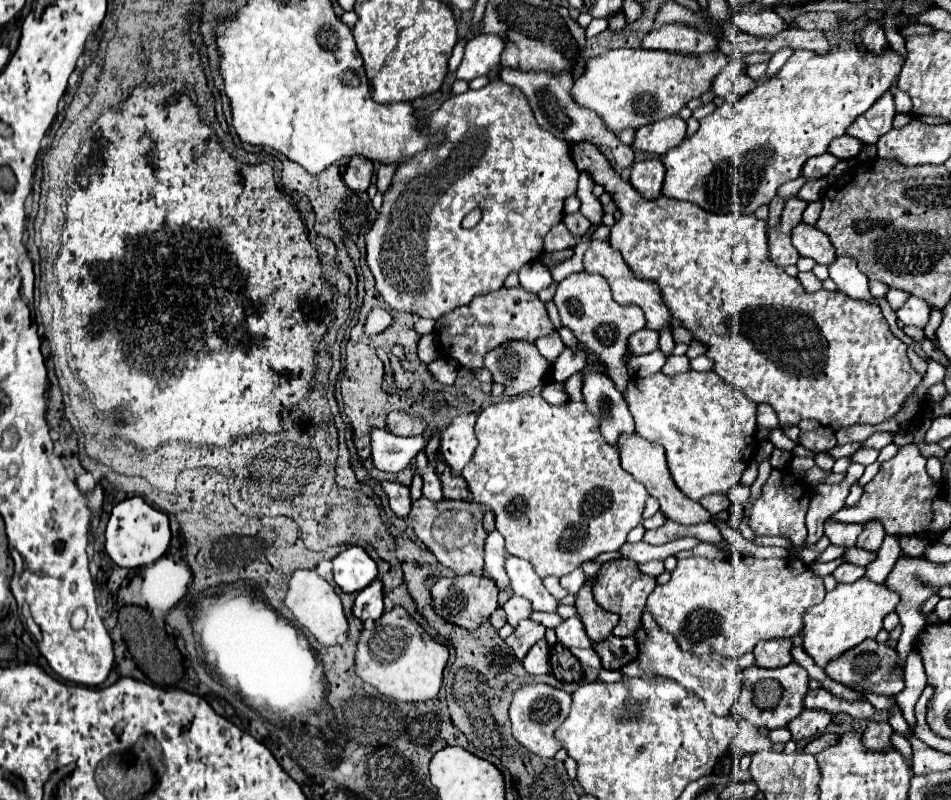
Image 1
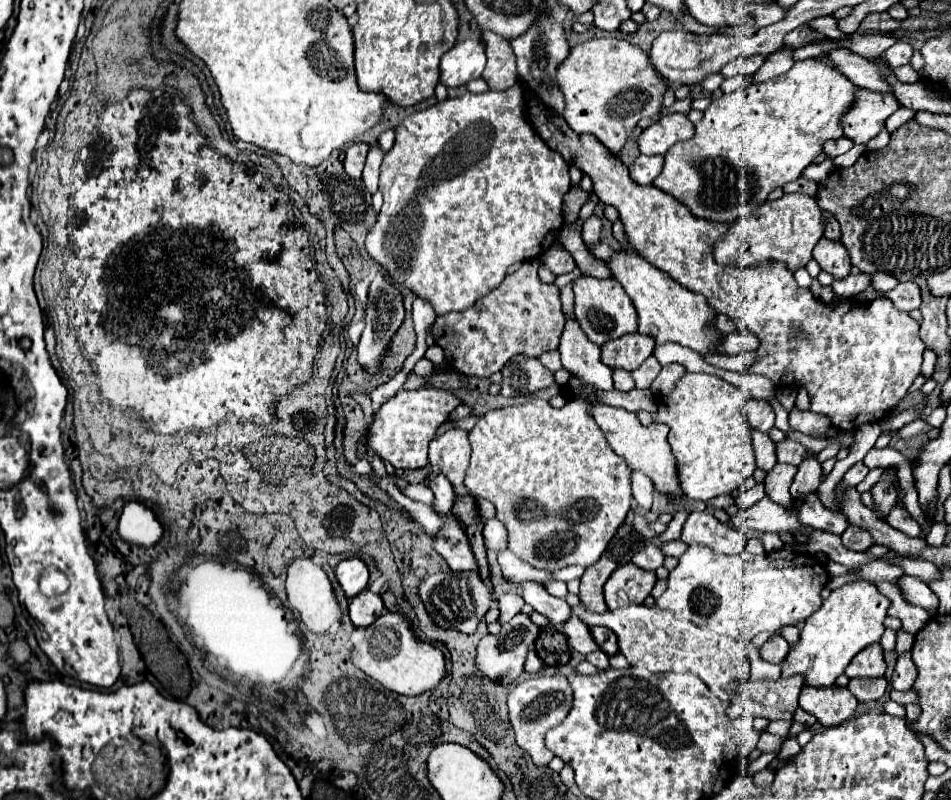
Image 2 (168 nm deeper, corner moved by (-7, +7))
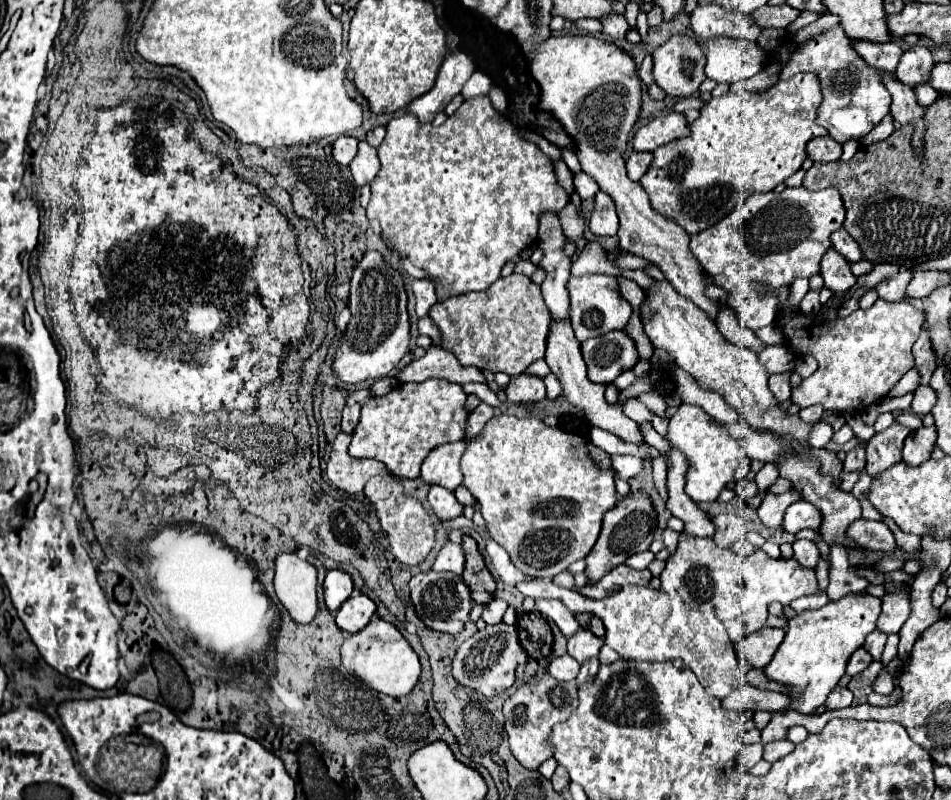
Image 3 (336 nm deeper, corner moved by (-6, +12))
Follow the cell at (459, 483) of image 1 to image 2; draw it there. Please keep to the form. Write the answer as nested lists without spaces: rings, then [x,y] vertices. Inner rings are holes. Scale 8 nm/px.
[[[472,495],[456,497],[456,503],[452,507],[452,515],[464,525],[464,533],[468,533],[468,541],[472,545],[472,553],[476,553],[478,573],[486,581],[488,579],[488,561],[486,561],[486,549],[484,549],[484,537],[482,537],[482,519],[478,517],[478,509]]]

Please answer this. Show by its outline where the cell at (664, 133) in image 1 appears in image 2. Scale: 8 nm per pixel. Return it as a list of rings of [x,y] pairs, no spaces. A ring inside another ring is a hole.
[[[674,113],[644,129],[638,137],[638,149],[642,155],[664,155],[674,143],[688,141],[692,139],[692,135],[694,125],[688,121],[688,117]]]

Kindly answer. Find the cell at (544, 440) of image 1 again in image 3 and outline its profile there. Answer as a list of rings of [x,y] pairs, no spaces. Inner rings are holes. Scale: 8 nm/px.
[[[509,414],[493,416],[481,434],[467,440],[461,470],[465,486],[481,504],[481,514],[493,540],[507,550],[511,562],[521,572],[535,578],[553,578],[571,562],[587,558],[599,538],[603,516],[619,502],[611,454],[597,448],[589,436],[549,426],[539,418],[517,418]]]

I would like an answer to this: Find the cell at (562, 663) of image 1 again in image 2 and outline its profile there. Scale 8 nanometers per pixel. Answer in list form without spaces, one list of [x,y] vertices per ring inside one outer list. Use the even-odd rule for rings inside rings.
[[[546,625],[540,629],[540,637],[536,639],[536,655],[544,661],[544,665],[564,665],[570,659],[566,637],[556,631],[556,627]]]

